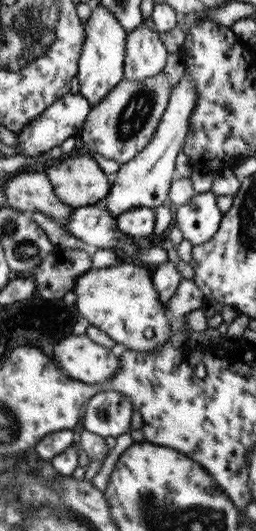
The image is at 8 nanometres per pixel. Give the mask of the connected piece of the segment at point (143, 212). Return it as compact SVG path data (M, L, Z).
M135 207L124 210L115 216L118 229L133 242L152 242L154 209L149 207Z

